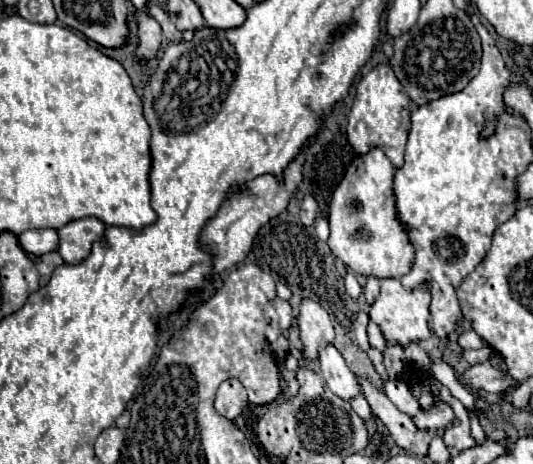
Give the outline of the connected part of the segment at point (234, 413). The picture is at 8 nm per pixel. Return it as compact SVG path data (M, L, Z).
M226 379L218 387L214 407L222 417L236 419L242 413L242 409L246 407L246 403L248 403L246 391L244 391L244 387L242 387L242 383L238 379Z

